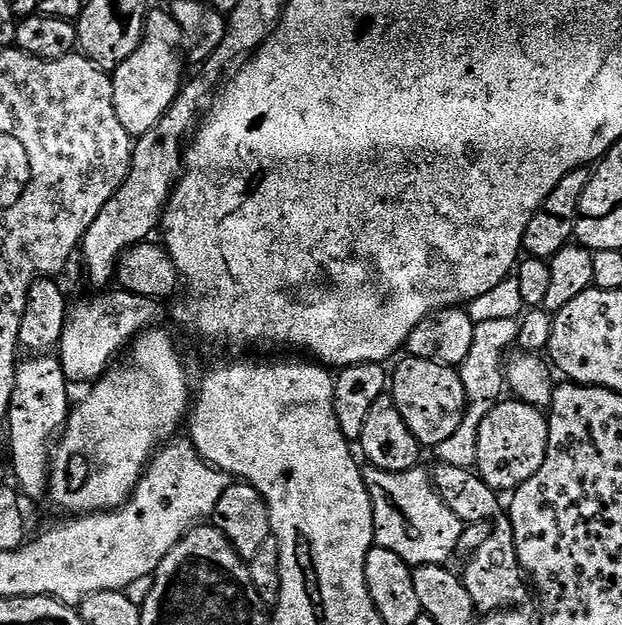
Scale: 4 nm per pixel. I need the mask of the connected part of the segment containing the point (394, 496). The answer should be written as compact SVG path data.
M368 466L363 469L363 473L364 485L370 494L370 502L374 510L375 543L379 547L394 550L394 554L398 554L398 558L405 560L409 566L447 565L448 559L457 555L458 538L462 534L465 523L453 511L453 505L436 493L431 471L427 467L424 469L424 466L417 466L405 472L383 472L380 468Z

